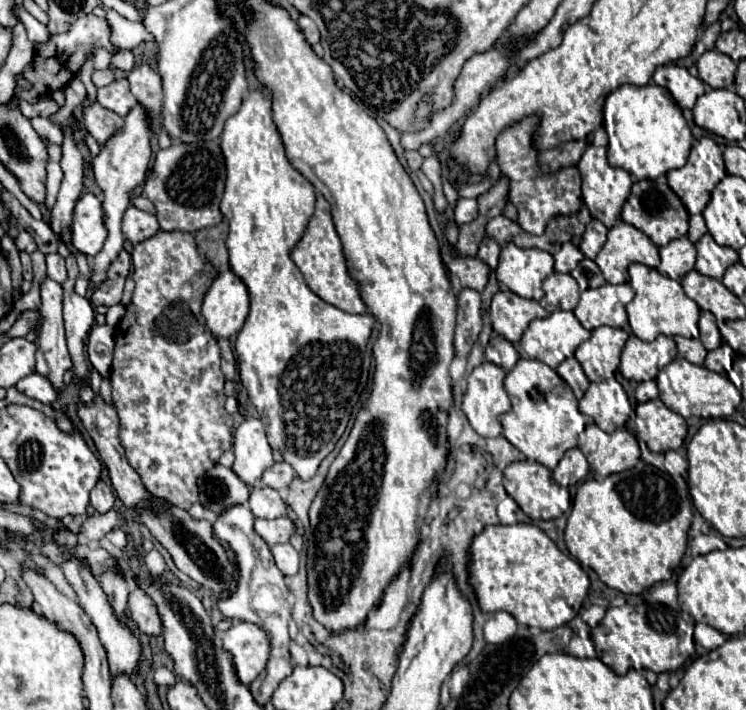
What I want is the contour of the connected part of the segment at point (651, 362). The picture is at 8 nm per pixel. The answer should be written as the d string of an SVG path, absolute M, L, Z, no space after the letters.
M631 335L621 351L621 373L625 379L649 381L677 357L677 345L673 337L659 335L655 341L641 341Z

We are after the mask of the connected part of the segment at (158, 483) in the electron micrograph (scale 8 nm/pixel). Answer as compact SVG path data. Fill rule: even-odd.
M159 231L155 237L145 239L141 243L137 243L133 247L131 253L133 259L133 279L135 279L135 293L133 293L133 301L127 307L123 319L119 321L117 329L115 329L115 359L111 365L111 383L113 383L113 407L119 413L119 421L121 421L121 445L125 447L125 455L129 465L139 473L145 489L157 497L163 497L167 501L171 501L173 505L181 507L181 509L189 509L195 501L197 501L197 481L201 479L201 475L205 475L205 471L209 471L209 467L215 467L219 463L221 453L225 453L227 449L231 449L233 445L233 419L231 415L225 411L223 403L225 403L225 393L223 393L223 383L225 377L221 373L219 367L219 345L217 339L211 335L211 331L205 325L205 319L201 315L201 303L205 297L205 291L211 287L213 279L217 277L217 269L205 259L205 255L199 253L197 243L193 233L187 231Z

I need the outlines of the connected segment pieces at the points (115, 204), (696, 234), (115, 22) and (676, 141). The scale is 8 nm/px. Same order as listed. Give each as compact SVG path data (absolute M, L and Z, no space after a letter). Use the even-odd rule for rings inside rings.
M139 103L125 115L125 123L121 127L121 131L117 131L117 135L109 137L103 145L99 155L93 157L93 173L97 179L97 185L103 189L103 209L105 209L105 225L109 229L109 237L103 245L103 249L95 255L93 263L91 263L91 281L93 285L99 285L101 281L105 281L105 273L109 263L119 255L119 251L123 249L125 237L121 233L121 217L125 213L125 209L129 207L131 201L131 193L133 189L145 181L147 169L149 169L149 157L151 157L151 127L149 127L149 117L145 115L145 107L141 107Z
M691 215L691 219L689 219L689 233L687 233L687 237L695 243L695 241L697 241L697 239L701 239L705 233L707 233L707 225L705 225L703 215Z
M113 9L106 10L106 19L111 27L111 43L115 47L115 53L133 51L143 45L143 41L149 41L149 33L141 21L129 21L117 15Z
M655 83L643 87L621 85L605 99L605 103L607 115L603 127L607 127L605 131L609 135L607 159L613 167L621 167L637 179L657 179L659 175L685 165L693 145L693 135L681 107L665 87Z

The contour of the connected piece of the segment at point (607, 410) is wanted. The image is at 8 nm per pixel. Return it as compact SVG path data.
M617 379L591 383L579 401L579 411L589 415L595 425L607 433L625 427L633 408L625 389Z

